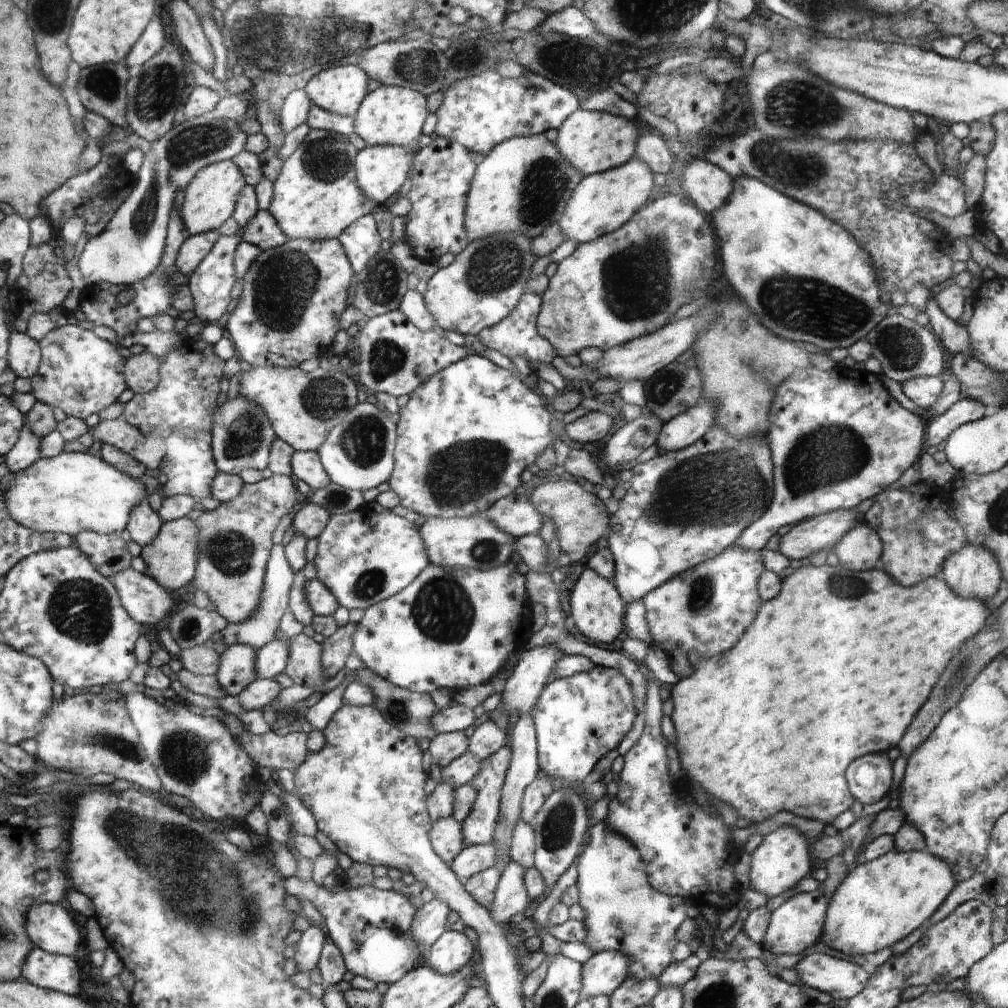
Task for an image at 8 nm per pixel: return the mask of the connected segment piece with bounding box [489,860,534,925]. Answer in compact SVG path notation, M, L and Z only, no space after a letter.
M514 860L502 870L496 896L489 906L489 913L496 923L508 924L532 910L534 903L531 903L523 881L525 872Z

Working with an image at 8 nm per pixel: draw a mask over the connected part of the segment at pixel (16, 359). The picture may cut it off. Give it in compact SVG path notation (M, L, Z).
M24 333L11 334L9 365L16 378L33 377L41 366L41 347L38 340Z

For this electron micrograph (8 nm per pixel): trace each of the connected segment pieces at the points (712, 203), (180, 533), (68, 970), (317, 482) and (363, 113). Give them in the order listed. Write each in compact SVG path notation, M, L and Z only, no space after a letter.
M696 155L687 162L681 177L685 196L703 213L721 209L733 192L732 177L721 167Z
M182 517L172 522L163 522L158 534L141 550L141 557L146 564L146 575L153 578L161 587L171 593L184 584L188 584L197 572L197 523L190 517Z
M34 948L26 958L26 974L22 976L30 978L30 982L42 988L58 990L64 994L78 994L80 970L72 957L66 955Z
M295 451L292 456L292 469L292 476L304 480L312 490L327 487L332 483L318 451Z
M381 85L362 100L360 110L354 117L354 132L366 142L367 147L374 145L408 147L412 140L416 140L422 134L426 118L428 104L425 95L406 87Z

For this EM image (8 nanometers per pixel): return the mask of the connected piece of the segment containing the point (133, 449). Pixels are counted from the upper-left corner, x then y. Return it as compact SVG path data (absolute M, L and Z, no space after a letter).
M103 419L95 427L89 429L94 438L103 444L115 446L124 454L135 458L150 473L156 473L165 455L162 439L154 435L146 436L137 427L118 419Z

